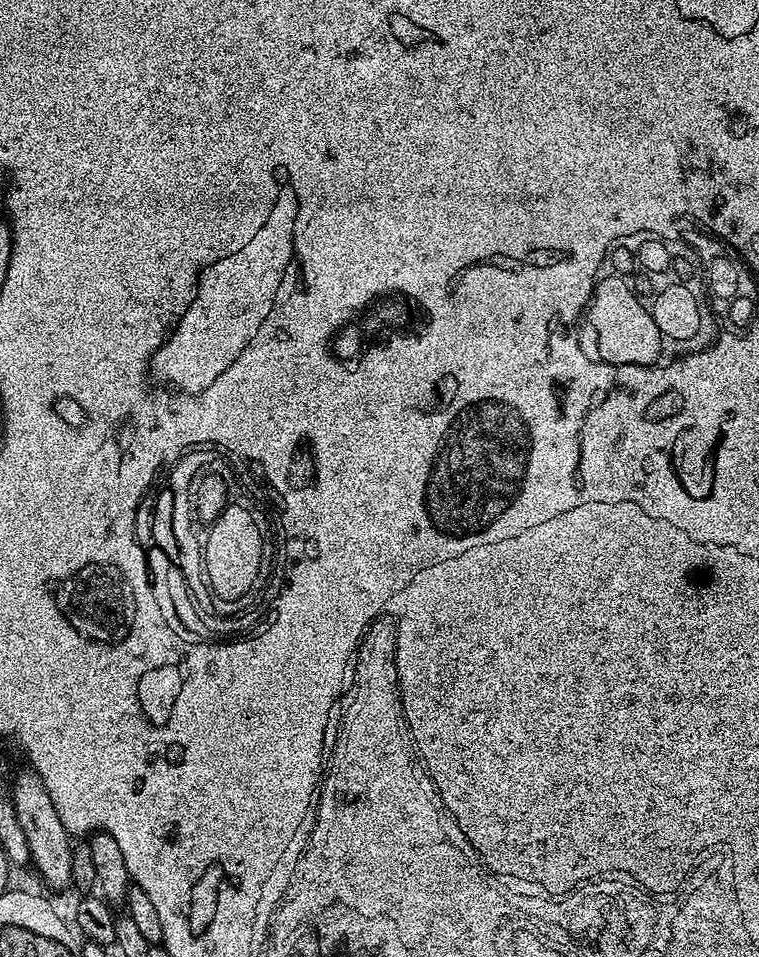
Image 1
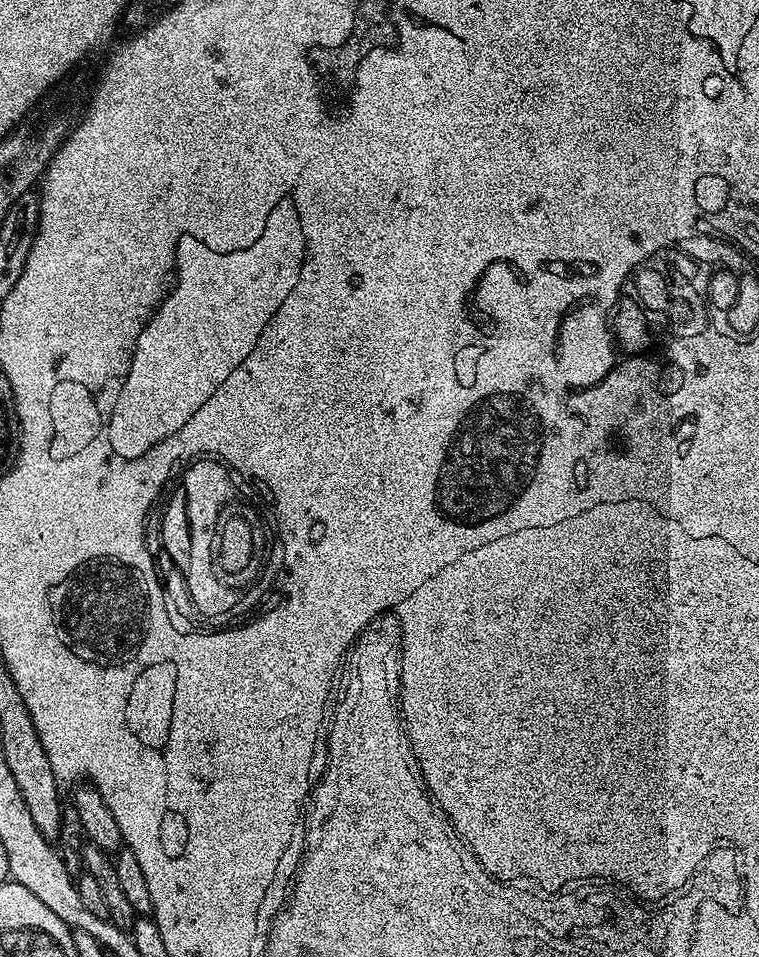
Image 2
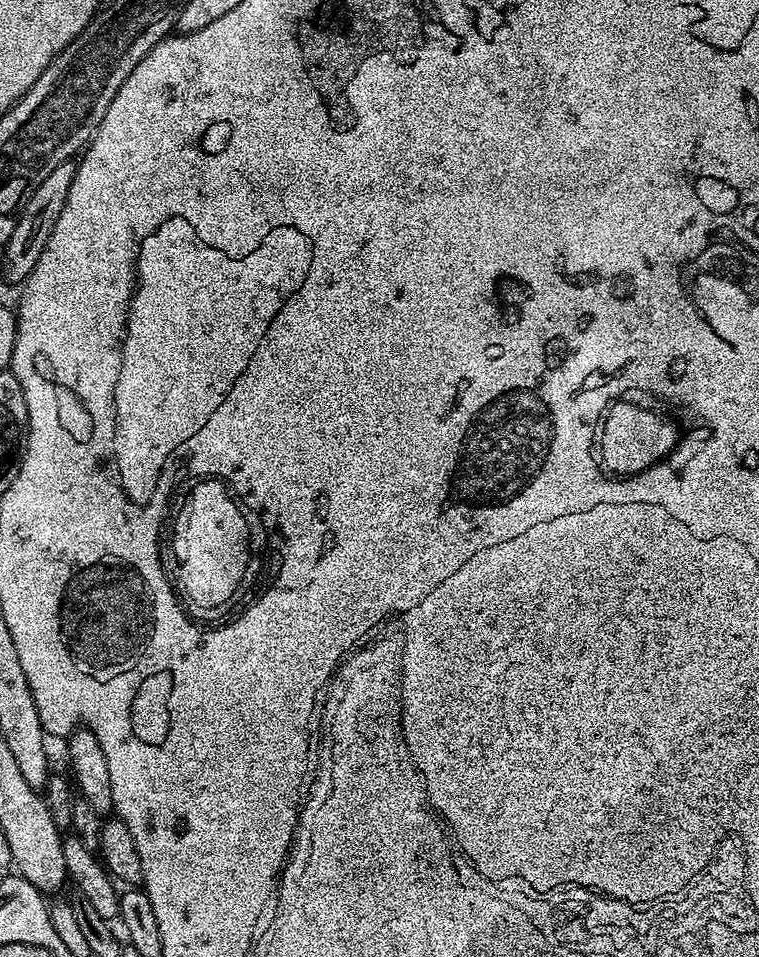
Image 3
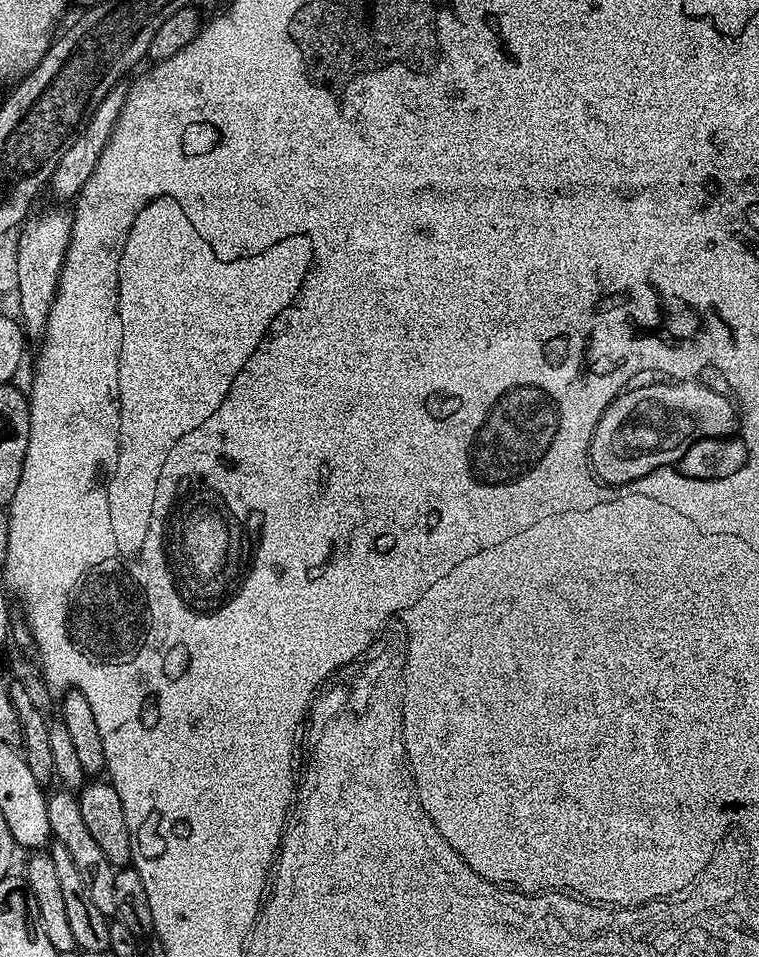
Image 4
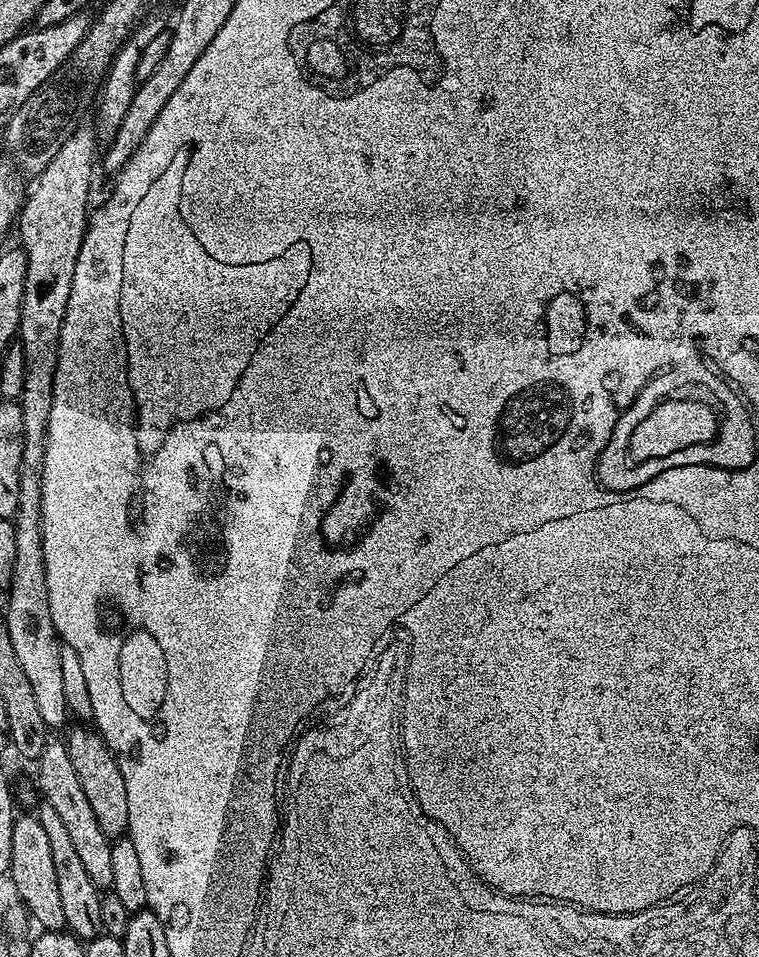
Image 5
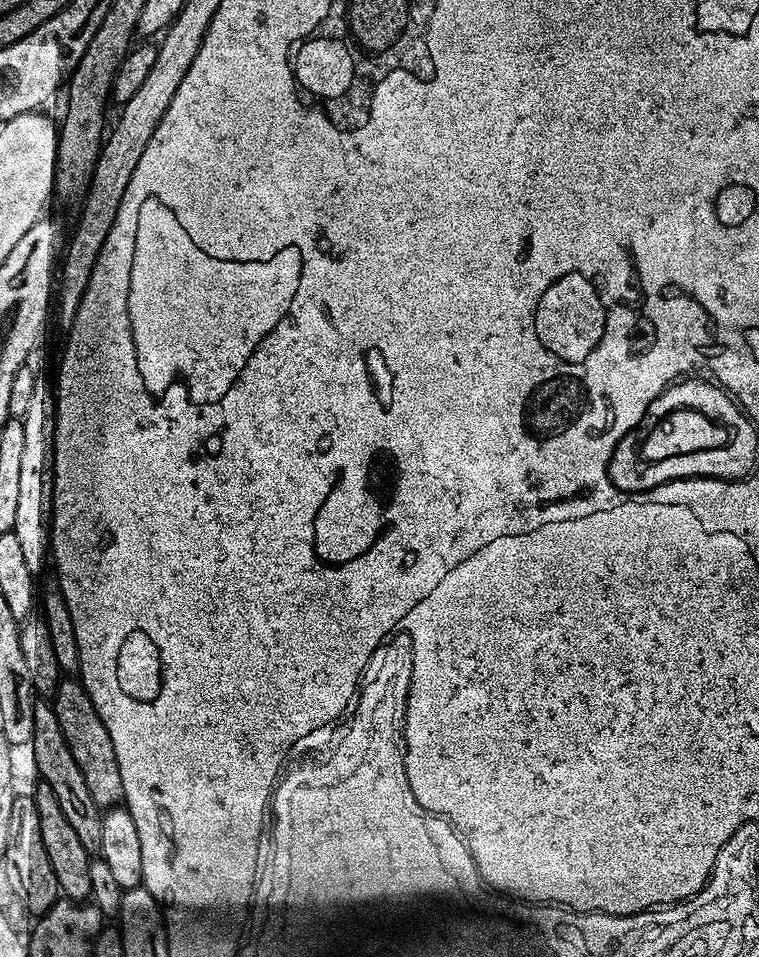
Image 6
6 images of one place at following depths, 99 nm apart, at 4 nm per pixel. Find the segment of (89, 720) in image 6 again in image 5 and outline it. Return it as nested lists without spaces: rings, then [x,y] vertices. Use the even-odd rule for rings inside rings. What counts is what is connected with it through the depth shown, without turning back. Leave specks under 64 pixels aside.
[[[88,728],[67,729],[66,743],[70,762],[78,770],[78,783],[86,793],[90,806],[94,809],[94,818],[102,826],[102,834],[110,838],[119,838],[128,831],[130,805],[126,802],[126,781],[122,779],[122,770],[116,761],[116,755],[108,749],[108,744],[99,731]]]

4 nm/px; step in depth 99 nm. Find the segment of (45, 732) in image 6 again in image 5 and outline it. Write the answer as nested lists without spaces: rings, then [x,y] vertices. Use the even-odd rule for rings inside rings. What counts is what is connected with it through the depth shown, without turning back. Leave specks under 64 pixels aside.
[[[49,739],[41,756],[34,761],[36,767],[36,784],[40,787],[43,803],[54,806],[58,819],[66,825],[66,831],[74,841],[74,851],[84,864],[86,874],[96,887],[101,890],[111,889],[114,882],[114,858],[110,854],[112,840],[106,834],[102,834],[102,826],[98,826],[98,818],[94,818],[94,809],[86,798],[86,793],[78,783],[78,770],[74,770],[70,762],[67,743],[63,739]]]

